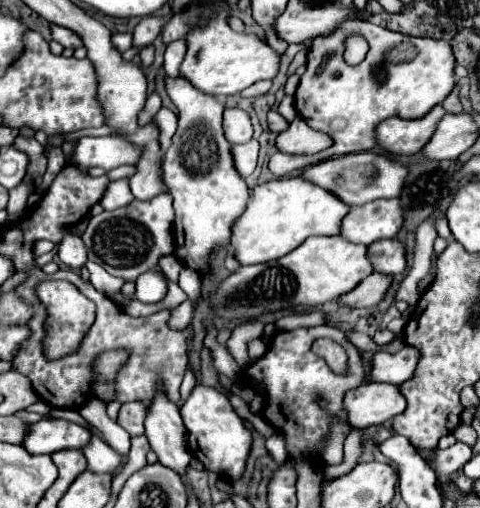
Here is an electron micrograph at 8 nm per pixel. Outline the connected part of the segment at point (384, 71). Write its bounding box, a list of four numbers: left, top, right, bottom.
[269,21,455,177]

